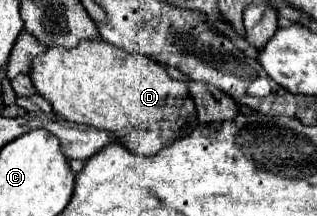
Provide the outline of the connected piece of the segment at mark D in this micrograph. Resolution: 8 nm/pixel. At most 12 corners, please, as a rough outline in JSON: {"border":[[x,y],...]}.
{"border":[[101,40],[29,76],[57,116],[139,156],[199,126],[185,82]]}

